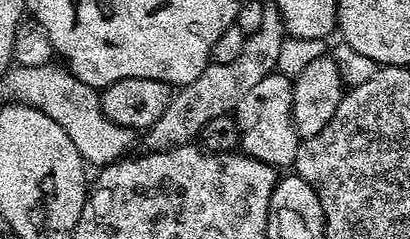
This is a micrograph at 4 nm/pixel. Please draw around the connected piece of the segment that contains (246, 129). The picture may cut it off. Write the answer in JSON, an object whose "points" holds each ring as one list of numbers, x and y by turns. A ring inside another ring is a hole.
{"points":[[280,72,266,75,258,85,240,99,233,117,240,128,240,149,256,160,267,162,276,168,292,167,298,156,301,137,293,122,293,83]]}

